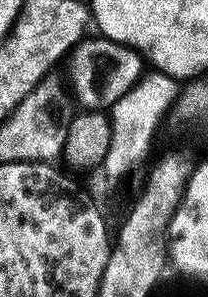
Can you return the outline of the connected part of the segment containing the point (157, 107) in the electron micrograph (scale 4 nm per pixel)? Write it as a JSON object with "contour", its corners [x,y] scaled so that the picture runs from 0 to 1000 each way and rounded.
{"contour":[[[769,246],[683,249],[678,263],[644,279],[620,306],[563,330],[558,347],[534,360],[534,424],[543,458],[524,512],[495,552],[500,572],[524,582],[567,582],[596,562],[620,562],[659,532],[712,481],[716,468],[697,455],[731,448],[755,421],[755,407],[798,391],[813,364],[827,360],[837,333],[861,316],[861,279],[817,259]]]}

